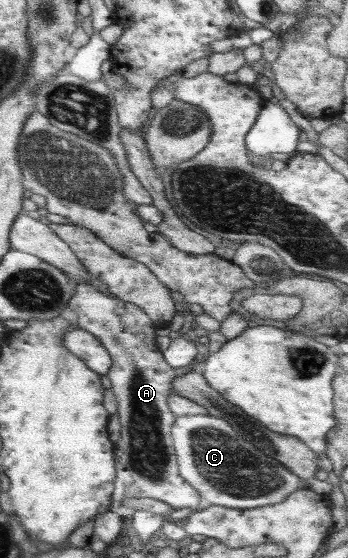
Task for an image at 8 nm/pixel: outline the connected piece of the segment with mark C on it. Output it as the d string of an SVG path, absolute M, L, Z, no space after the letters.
M209 413L176 416L171 436L177 455L179 474L201 495L205 505L216 505L232 509L254 509L284 501L296 490L306 487L306 481L280 462L268 457L248 440L245 440L224 418L212 417Z

